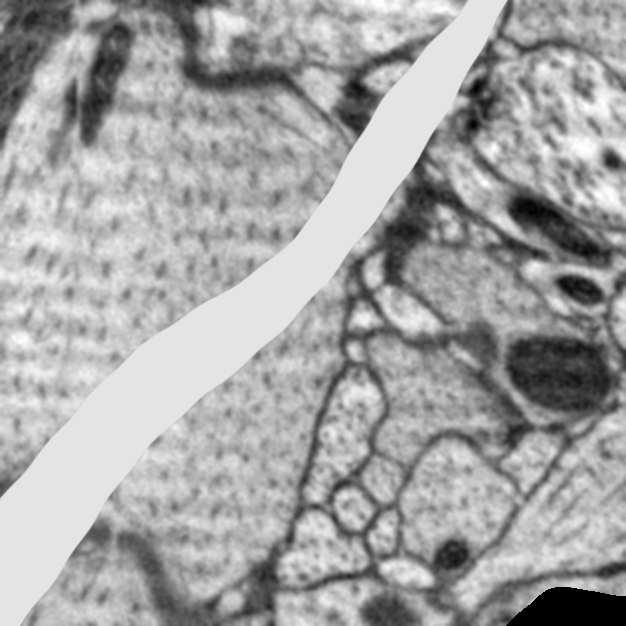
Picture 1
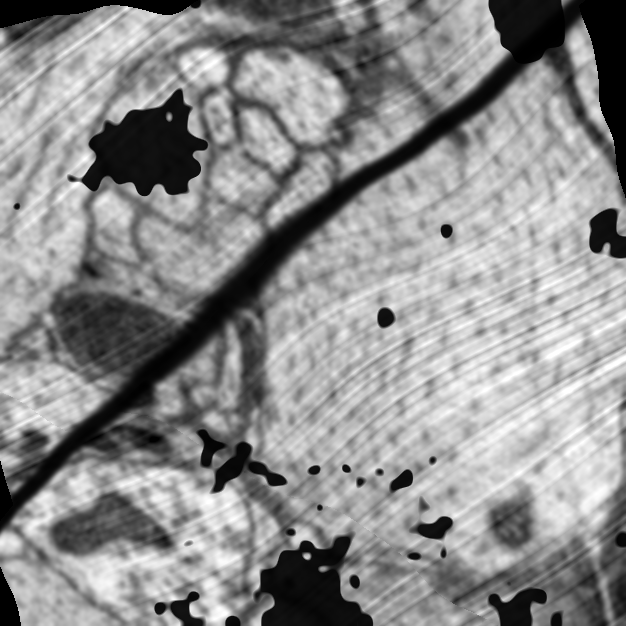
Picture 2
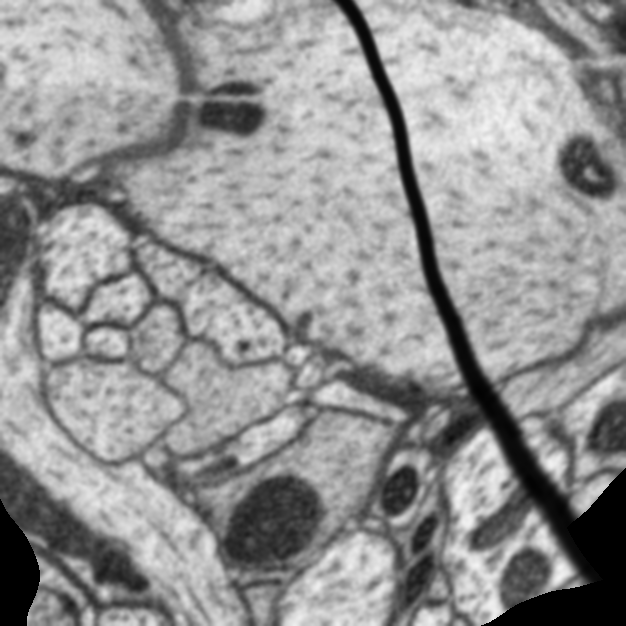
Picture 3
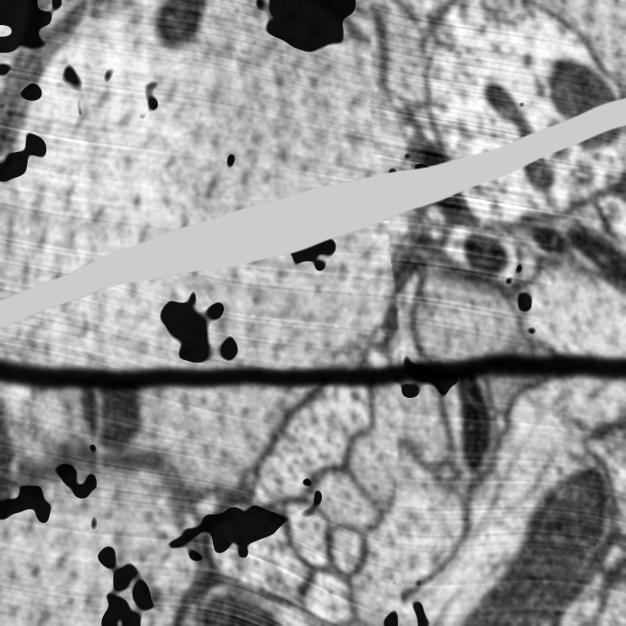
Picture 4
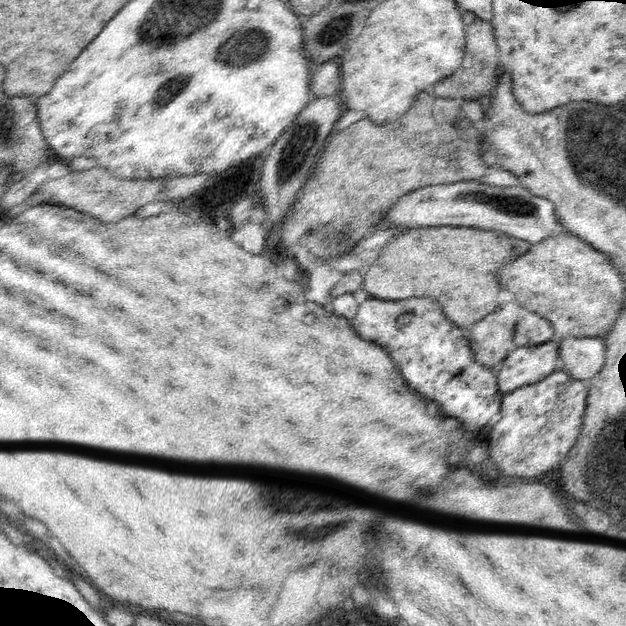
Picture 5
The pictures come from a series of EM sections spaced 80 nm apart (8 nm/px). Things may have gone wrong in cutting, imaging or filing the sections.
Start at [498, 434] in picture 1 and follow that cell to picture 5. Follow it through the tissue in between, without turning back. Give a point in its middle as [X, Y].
[455, 264]

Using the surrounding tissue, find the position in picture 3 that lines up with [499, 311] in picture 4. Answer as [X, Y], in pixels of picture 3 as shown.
[343, 501]

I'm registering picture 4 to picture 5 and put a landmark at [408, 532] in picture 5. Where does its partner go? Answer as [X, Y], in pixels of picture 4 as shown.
[83, 469]

